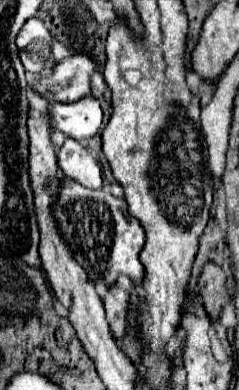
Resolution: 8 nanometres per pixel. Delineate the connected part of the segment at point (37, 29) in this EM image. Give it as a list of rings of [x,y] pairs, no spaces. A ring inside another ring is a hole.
[[[40,17],[28,19],[16,37],[24,69],[30,73],[40,73],[46,67],[52,67],[52,43],[54,33],[50,31],[50,27],[46,27],[46,23]]]

